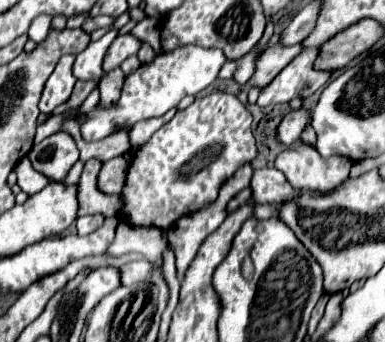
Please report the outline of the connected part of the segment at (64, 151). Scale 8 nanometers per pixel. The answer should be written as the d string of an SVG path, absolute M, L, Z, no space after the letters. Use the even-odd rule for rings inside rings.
M55 132L43 142L35 144L27 154L33 168L47 176L51 182L63 182L71 166L79 160L79 150L71 136Z

